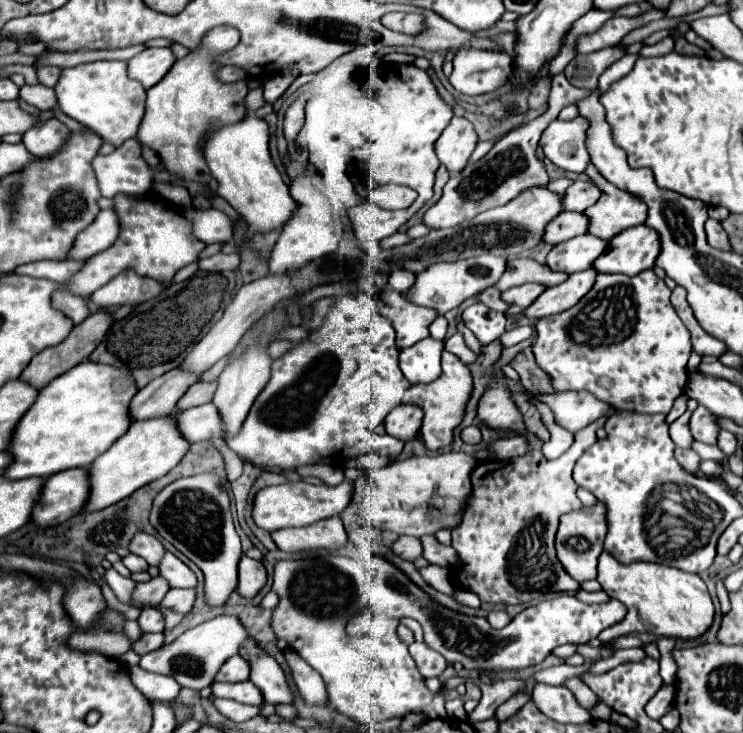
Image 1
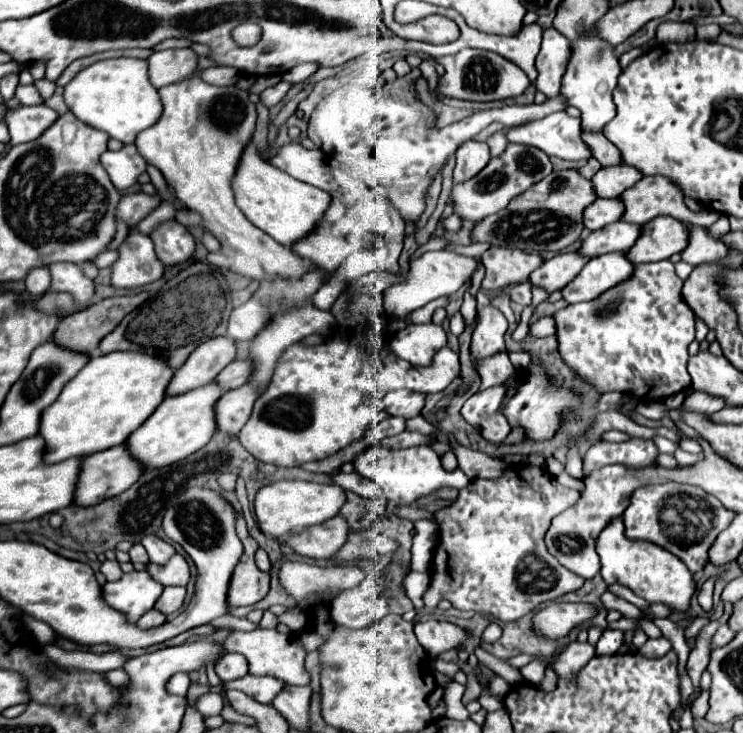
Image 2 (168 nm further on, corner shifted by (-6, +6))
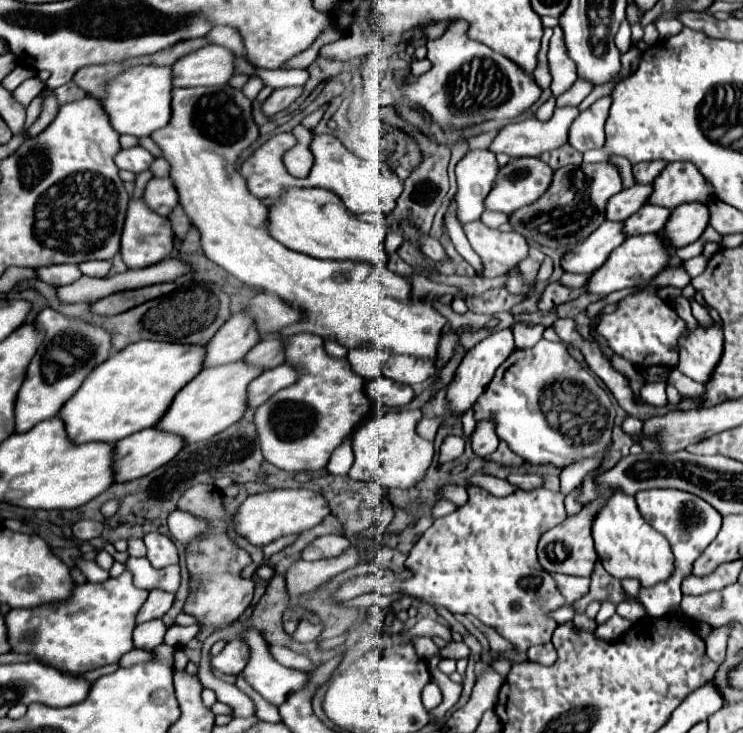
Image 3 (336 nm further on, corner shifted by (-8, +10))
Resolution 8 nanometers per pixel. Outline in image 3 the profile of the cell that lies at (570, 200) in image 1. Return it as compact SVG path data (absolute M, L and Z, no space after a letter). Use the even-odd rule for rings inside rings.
M648 161L648 163L638 163L632 167L636 183L652 183L658 175L660 169L664 169L666 161Z

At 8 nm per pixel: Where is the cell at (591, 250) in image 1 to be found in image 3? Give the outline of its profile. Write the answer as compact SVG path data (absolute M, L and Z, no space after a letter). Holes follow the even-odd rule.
M644 205L638 213L628 217L624 221L624 233L628 235L642 235L642 233L658 233L664 229L672 209L656 207L656 205Z

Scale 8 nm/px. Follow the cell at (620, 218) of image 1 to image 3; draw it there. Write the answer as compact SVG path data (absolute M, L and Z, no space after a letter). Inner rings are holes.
M688 161L668 163L652 185L654 193L650 195L648 203L662 205L668 209L674 209L690 201L708 203L714 197L712 185L704 179L702 173L698 173L696 165Z

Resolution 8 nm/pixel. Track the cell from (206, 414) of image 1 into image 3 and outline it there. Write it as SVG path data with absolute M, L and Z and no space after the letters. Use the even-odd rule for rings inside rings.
M282 363L276 369L266 369L260 377L256 377L248 385L248 405L260 407L264 401L268 401L268 397L272 397L280 389L296 383L298 377L300 377L300 369L296 369L294 365L288 365L288 363Z

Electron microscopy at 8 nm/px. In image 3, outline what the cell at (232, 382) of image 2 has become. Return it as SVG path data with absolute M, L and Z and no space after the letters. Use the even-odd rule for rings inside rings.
M278 337L272 339L264 339L260 341L260 345L256 345L254 349L250 349L250 353L244 357L244 361L252 363L252 365L260 365L264 369L272 369L284 363L284 343Z

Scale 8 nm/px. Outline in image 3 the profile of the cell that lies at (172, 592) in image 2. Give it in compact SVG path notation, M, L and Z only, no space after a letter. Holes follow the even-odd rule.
M158 589L150 591L146 603L142 605L142 609L136 617L136 623L146 623L146 621L152 621L152 619L160 619L172 607L172 601L174 601L172 593L158 591Z

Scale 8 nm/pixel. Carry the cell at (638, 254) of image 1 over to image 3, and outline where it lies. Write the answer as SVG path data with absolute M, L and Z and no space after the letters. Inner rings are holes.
M684 203L672 211L672 217L668 219L664 231L664 239L674 245L674 249L694 243L710 223L710 211L706 203Z

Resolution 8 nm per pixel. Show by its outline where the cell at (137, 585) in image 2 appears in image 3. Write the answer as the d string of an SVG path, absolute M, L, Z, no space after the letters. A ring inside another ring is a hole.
M128 571L104 583L82 583L72 589L66 601L44 603L32 609L10 609L4 617L8 643L12 643L12 653L34 655L38 661L72 675L88 673L118 663L134 647L134 621L146 597L148 591L134 587Z

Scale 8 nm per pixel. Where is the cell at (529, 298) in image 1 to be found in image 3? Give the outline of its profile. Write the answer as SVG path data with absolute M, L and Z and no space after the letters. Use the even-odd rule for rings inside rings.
M604 221L584 243L572 247L564 255L562 261L564 271L572 271L572 273L596 271L600 265L604 265L608 255L626 239L622 229L624 229L622 223Z

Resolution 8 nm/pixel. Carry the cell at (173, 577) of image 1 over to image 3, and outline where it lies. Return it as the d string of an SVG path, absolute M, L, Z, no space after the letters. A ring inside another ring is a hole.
M128 557L124 565L126 565L126 571L132 573L134 585L140 589L146 589L146 591L160 589L160 591L176 593L180 587L180 567L178 565L154 569L146 557L144 559Z

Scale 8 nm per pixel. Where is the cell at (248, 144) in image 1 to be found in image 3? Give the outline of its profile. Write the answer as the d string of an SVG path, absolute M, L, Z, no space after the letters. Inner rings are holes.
M290 189L268 213L270 233L276 241L292 251L334 261L366 261L370 265L388 265L388 253L384 249L386 231L380 225L372 225L356 219L344 203L326 189Z

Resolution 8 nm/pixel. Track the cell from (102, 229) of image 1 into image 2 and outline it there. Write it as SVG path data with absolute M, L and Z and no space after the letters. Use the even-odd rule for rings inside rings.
M142 191L138 193L128 193L122 195L118 209L116 209L116 219L126 223L128 227L138 225L152 209L156 209L160 205L160 197L158 195L146 195Z

